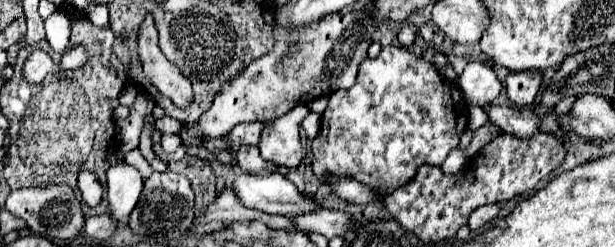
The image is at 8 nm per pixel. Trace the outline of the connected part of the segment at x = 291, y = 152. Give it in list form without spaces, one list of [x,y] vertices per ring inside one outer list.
[[[296,105],[290,113],[286,113],[286,117],[278,117],[278,121],[264,125],[258,147],[266,161],[286,167],[296,167],[302,161],[298,129],[308,113],[310,109],[306,105]]]

